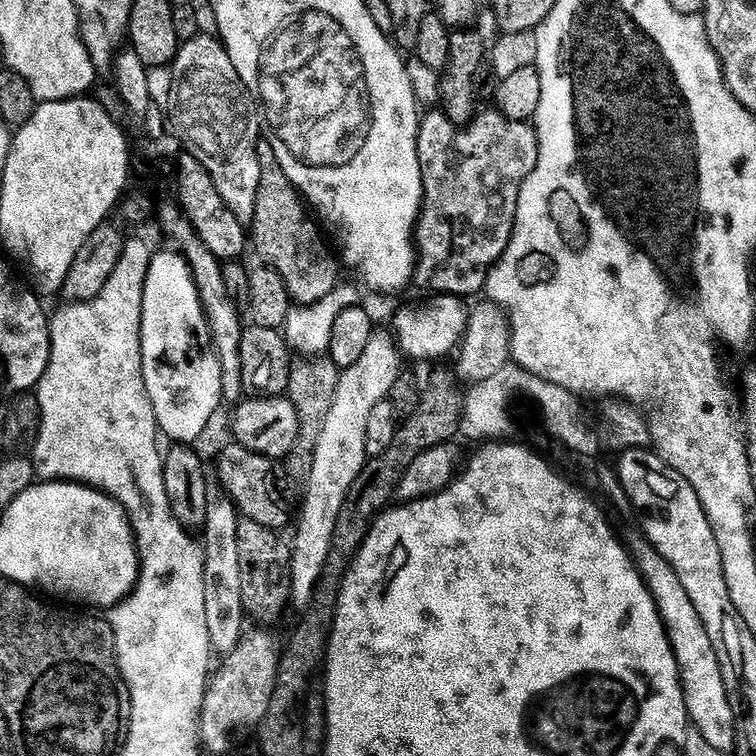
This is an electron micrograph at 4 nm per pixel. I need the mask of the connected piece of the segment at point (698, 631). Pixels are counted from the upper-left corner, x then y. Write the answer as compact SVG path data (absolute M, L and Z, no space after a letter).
M649 547L647 551L648 556L635 557L636 569L648 583L648 589L668 632L671 648L675 652L689 721L695 731L696 728L699 731L699 737L714 750L723 754L733 753L736 746L736 719L722 681L717 654L710 643L710 634L706 634L706 626L702 626L702 618L698 618L698 610L694 610L694 602L690 602L690 594L686 594L682 578L678 578L677 567L672 564L671 559L656 548Z

